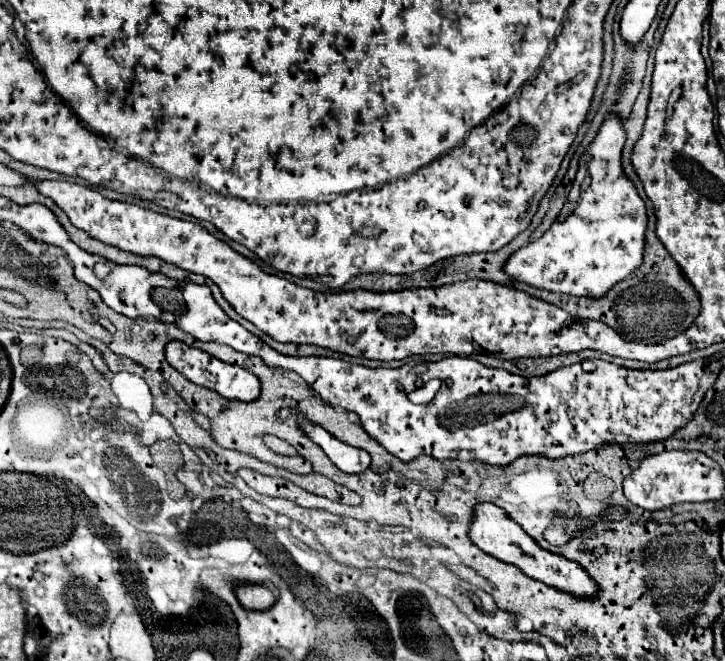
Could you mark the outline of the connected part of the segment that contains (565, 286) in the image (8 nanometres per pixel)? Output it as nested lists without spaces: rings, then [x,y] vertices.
[[[610,112],[582,154],[572,190],[554,224],[536,242],[516,250],[504,264],[504,272],[512,280],[550,292],[602,298],[642,264],[648,214],[644,200],[622,168],[624,142],[622,118]]]

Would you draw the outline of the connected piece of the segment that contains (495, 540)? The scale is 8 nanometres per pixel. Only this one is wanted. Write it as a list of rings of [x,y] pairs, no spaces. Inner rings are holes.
[[[494,504],[476,506],[476,518],[474,518],[472,526],[470,526],[470,540],[480,550],[484,550],[486,554],[490,554],[490,556],[494,556],[494,558],[498,558],[502,562],[518,566],[526,576],[530,576],[534,580],[540,580],[540,582],[544,582],[544,584],[548,584],[552,588],[564,590],[564,592],[568,592],[568,594],[572,594],[576,598],[594,598],[598,594],[598,590],[600,590],[598,582],[594,582],[580,564],[540,548],[516,522],[512,522]]]

